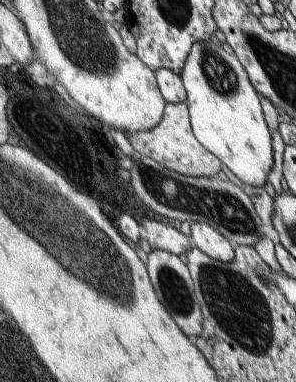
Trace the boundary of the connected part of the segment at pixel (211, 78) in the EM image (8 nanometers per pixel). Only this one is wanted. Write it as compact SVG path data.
M199 40L191 48L180 73L186 89L186 104L190 113L193 133L203 147L218 157L224 168L229 168L243 183L261 187L273 167L273 147L271 133L263 118L263 110L257 90L248 78L241 62L233 51L212 40Z

